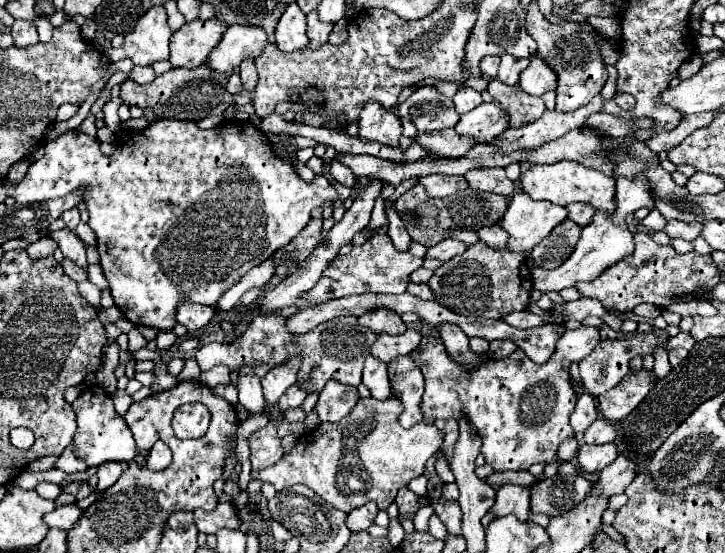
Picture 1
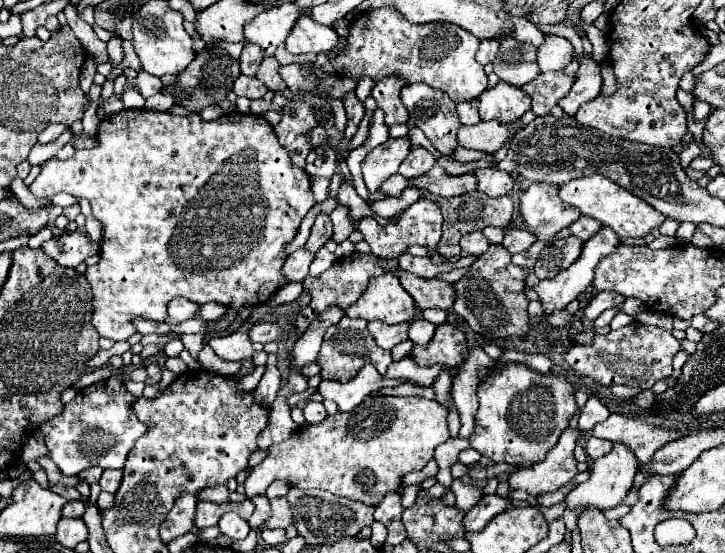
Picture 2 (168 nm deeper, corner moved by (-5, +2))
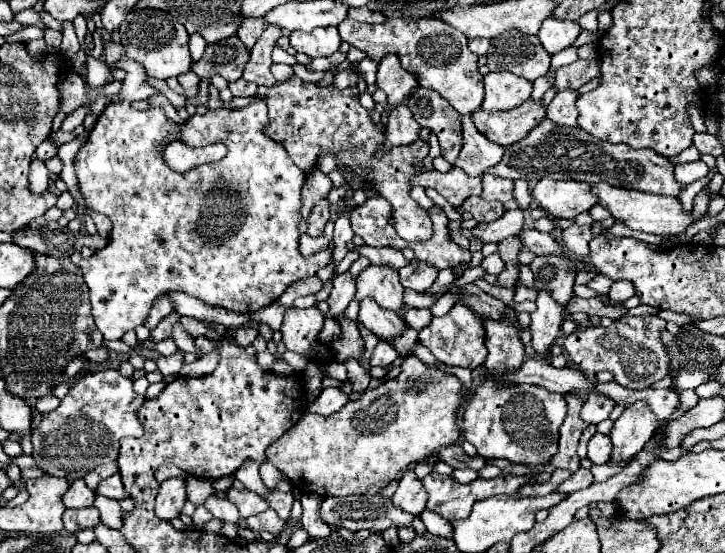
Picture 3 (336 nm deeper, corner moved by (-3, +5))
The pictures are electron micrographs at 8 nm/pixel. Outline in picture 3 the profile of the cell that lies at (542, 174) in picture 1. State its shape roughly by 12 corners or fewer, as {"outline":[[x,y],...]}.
{"outline":[[591,185],[613,219],[677,235],[693,223],[679,199]]}

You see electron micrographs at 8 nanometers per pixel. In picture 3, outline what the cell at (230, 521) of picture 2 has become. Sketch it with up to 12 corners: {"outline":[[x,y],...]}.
{"outline":[[211,495],[205,507],[215,519],[239,523],[239,511],[229,499]]}

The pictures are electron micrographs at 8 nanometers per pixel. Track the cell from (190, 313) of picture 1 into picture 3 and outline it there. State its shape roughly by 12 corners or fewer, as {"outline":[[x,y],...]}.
{"outline":[[167,295],[155,299],[145,327],[155,329],[175,307]]}

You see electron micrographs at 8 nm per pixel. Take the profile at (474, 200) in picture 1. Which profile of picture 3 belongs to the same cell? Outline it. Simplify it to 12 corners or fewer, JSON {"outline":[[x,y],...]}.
{"outline":[[469,197],[459,211],[491,223],[503,217],[505,207],[499,201]]}

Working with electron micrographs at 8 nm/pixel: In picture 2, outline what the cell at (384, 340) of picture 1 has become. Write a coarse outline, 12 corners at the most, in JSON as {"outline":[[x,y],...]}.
{"outline":[[371,320],[367,326],[377,346],[391,350],[407,340],[409,324]]}

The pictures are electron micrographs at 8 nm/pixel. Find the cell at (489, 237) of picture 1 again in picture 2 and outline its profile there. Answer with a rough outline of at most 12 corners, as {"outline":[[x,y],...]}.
{"outline":[[509,230],[503,246],[511,252],[523,252],[535,244],[527,230]]}

